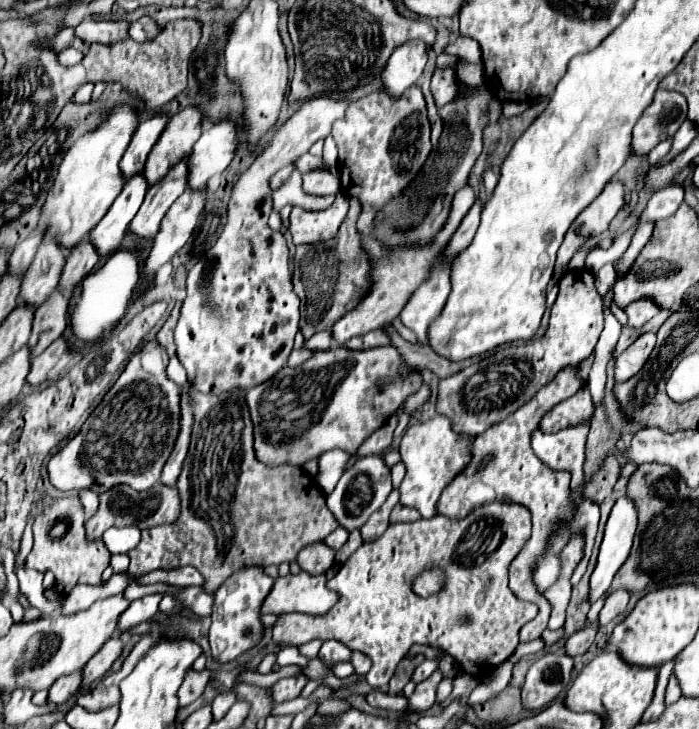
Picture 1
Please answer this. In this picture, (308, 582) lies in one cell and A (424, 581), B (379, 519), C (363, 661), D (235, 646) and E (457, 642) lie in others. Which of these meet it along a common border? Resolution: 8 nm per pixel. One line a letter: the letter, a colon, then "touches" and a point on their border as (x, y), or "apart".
A: apart
B: apart
C: apart
D: touches (266, 596)
E: touches (316, 614)

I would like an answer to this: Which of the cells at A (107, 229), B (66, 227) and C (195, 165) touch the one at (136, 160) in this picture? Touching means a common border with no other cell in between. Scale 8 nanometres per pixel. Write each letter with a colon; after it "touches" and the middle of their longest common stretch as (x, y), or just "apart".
A: touches (133, 176)
B: touches (123, 154)
C: apart

